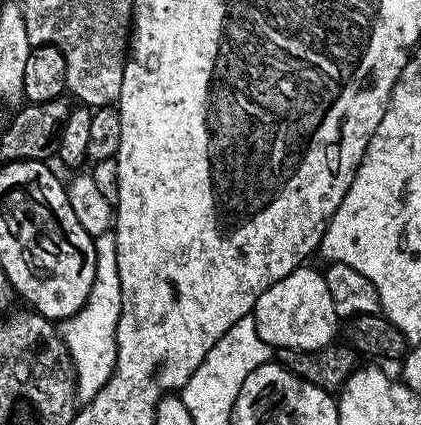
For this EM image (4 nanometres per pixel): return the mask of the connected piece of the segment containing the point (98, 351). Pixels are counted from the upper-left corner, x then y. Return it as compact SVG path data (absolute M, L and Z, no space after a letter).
M115 232L94 237L96 245L96 273L90 297L76 315L71 315L59 324L62 341L68 347L72 365L76 369L76 393L87 401L97 395L110 381L116 368L116 330L118 317L122 313L121 278L118 277L117 241Z

